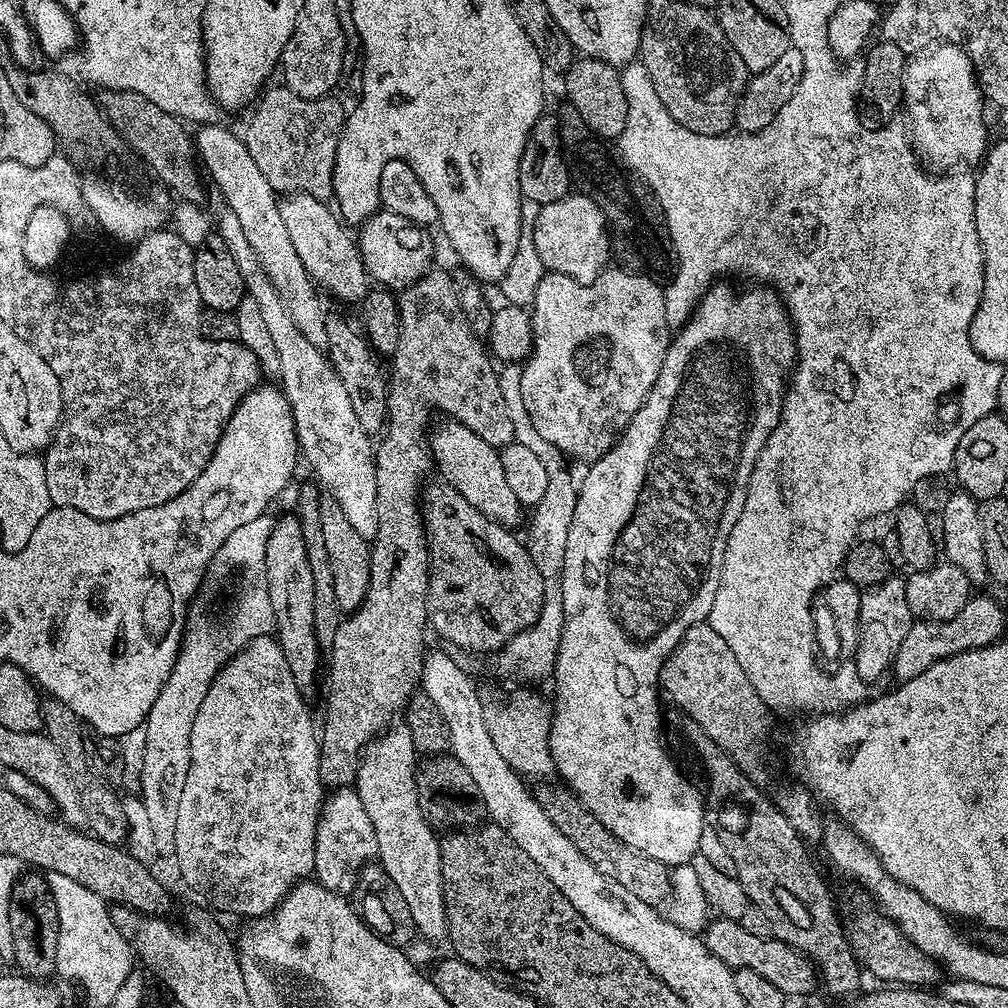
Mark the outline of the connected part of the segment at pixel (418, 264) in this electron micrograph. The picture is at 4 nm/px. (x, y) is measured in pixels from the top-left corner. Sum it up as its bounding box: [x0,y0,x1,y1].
[358,210,432,290]

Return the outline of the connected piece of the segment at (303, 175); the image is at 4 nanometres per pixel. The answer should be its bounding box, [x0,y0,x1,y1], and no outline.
[242,86,346,201]

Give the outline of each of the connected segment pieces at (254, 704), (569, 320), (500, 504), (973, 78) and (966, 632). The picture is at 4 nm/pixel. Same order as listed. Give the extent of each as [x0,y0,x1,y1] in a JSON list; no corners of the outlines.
[[174,634,322,918],[518,270,670,462],[430,418,522,529],[904,43,989,174],[891,595,1005,682]]

